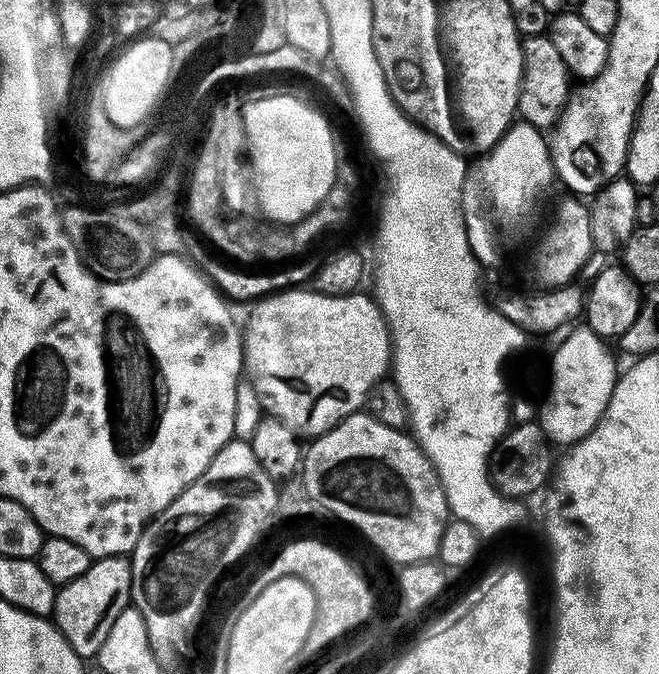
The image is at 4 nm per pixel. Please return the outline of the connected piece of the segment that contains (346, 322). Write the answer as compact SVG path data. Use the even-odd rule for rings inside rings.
M281 290L271 296L265 296L255 305L256 308L248 316L248 325L245 323L242 328L244 338L244 372L247 383L252 385L256 396L260 399L260 407L273 420L280 420L297 437L315 438L323 432L333 428L338 422L342 422L353 412L361 411L369 403L369 397L373 395L377 385L385 379L392 362L392 337L388 330L388 324L384 320L384 315L379 304L371 295L360 296L353 294L350 296L324 296L315 290L308 292L296 292L300 290Z

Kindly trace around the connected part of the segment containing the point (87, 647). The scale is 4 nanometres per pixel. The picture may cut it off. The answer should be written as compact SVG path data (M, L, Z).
M127 555L122 556L101 556L93 559L89 566L78 578L69 580L57 591L56 601L52 607L51 623L55 624L56 629L64 636L64 641L81 658L87 656L95 657L99 653L101 646L107 644L112 628L116 620L123 614L125 608L129 607L132 595L132 562Z

